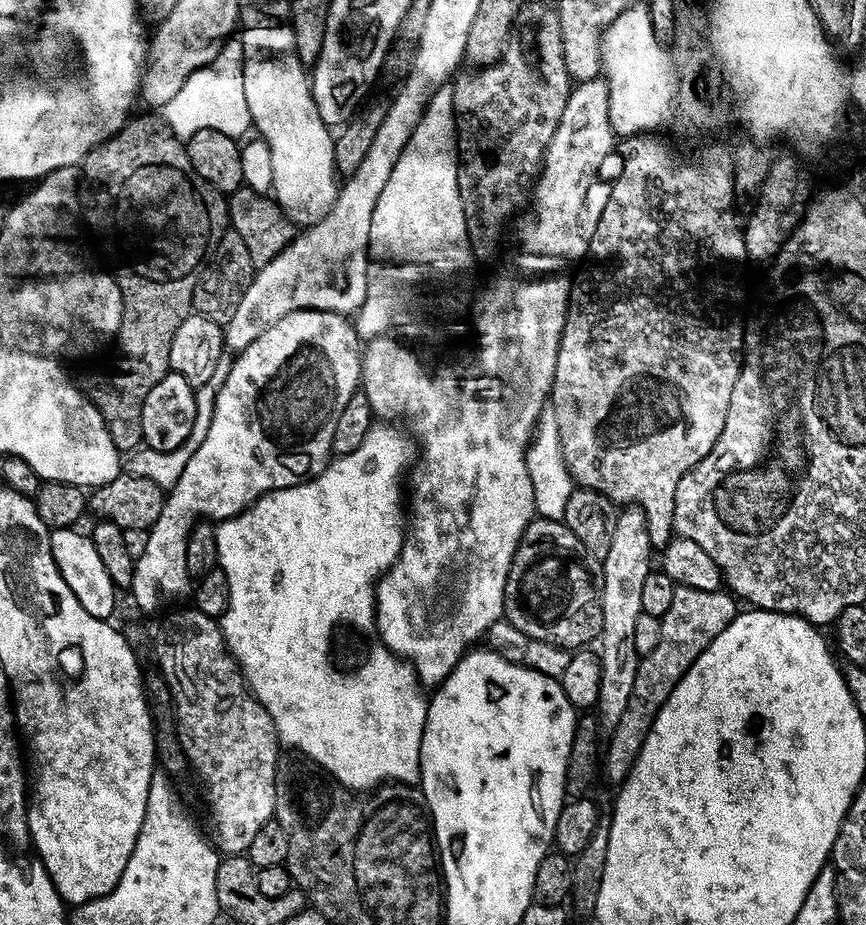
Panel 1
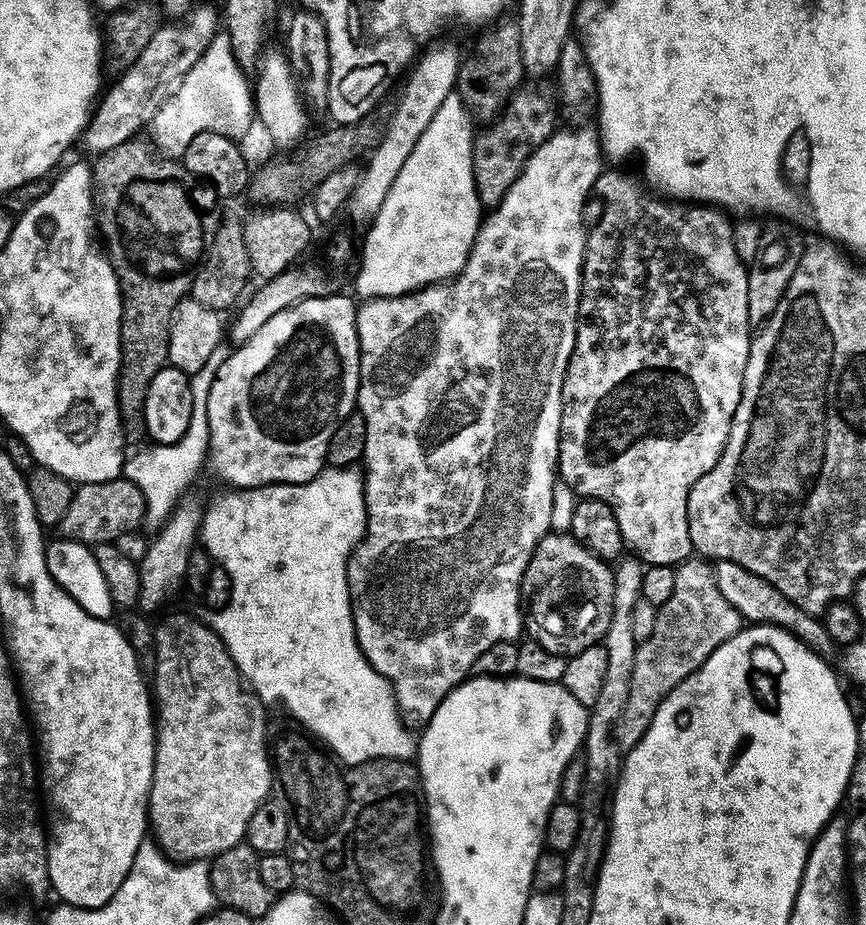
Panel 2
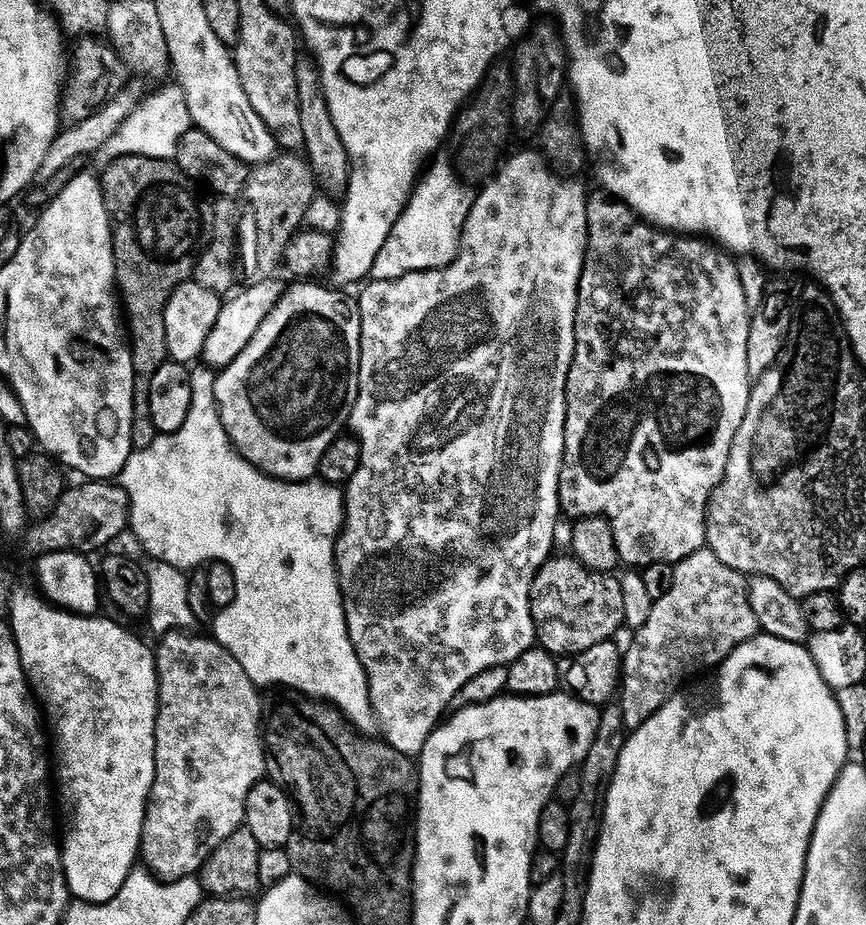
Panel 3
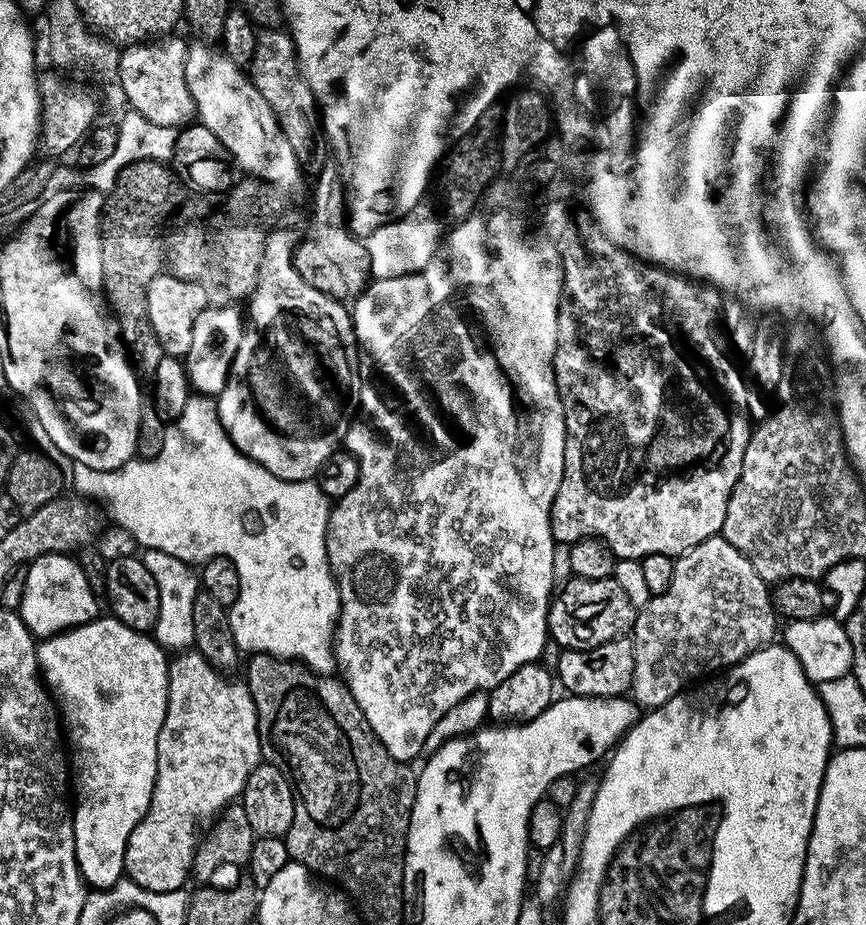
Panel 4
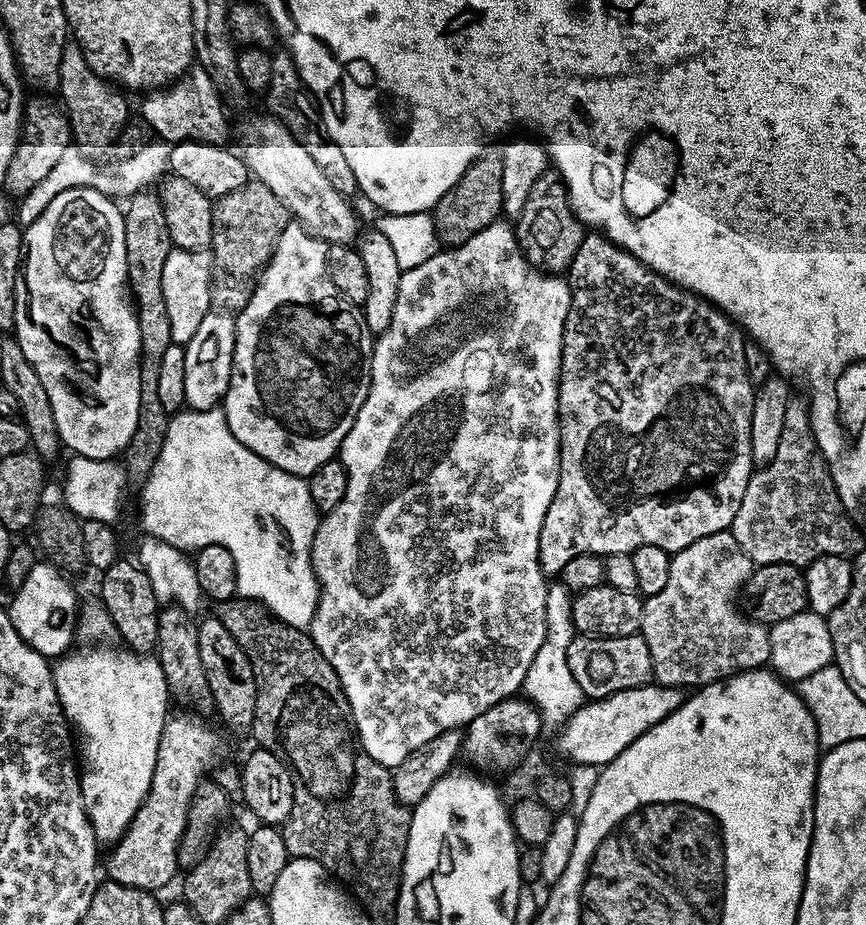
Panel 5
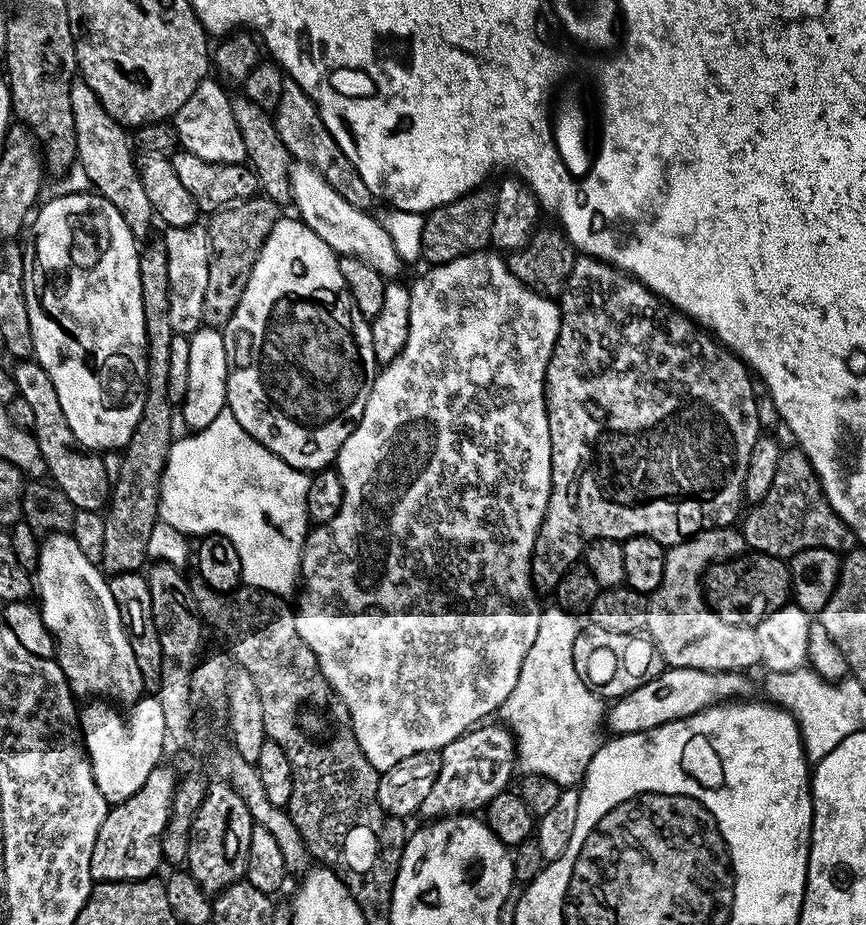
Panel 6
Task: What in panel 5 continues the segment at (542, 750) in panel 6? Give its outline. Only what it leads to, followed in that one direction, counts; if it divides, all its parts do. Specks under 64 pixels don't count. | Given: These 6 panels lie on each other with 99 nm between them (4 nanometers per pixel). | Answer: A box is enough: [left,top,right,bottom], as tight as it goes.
[523,580,584,727]

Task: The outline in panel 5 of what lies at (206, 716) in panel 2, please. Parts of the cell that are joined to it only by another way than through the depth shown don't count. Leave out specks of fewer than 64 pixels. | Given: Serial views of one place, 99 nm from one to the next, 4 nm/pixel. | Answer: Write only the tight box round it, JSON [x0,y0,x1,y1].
[106,712,220,893]

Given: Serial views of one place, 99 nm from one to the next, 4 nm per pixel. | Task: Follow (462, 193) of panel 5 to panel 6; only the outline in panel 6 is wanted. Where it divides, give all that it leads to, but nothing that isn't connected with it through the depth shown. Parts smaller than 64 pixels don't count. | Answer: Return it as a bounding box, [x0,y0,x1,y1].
[421,186,495,265]

